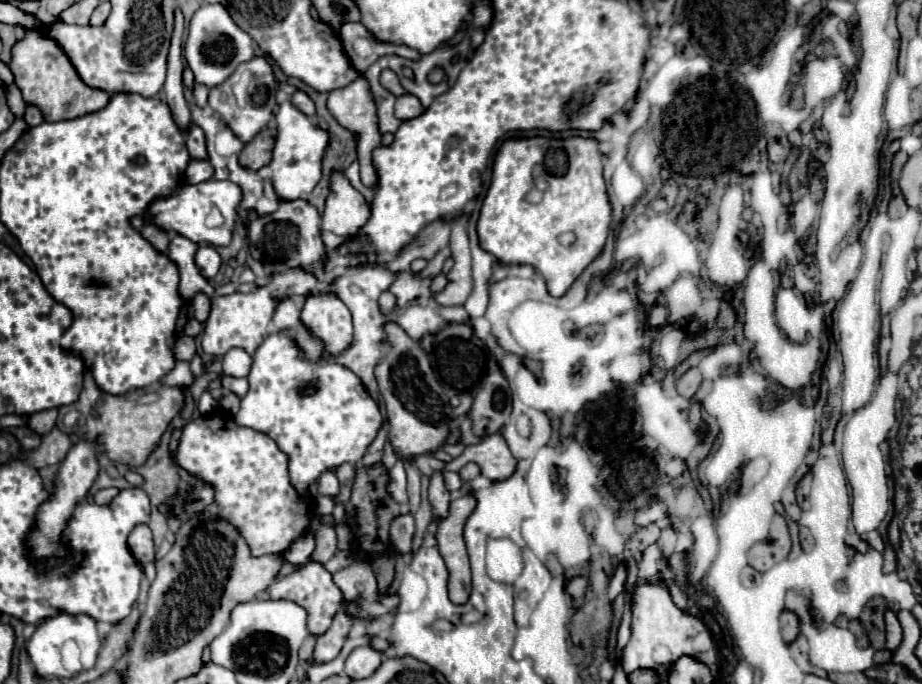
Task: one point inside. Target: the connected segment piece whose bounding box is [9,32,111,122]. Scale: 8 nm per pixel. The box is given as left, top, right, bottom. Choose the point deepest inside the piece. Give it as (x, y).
(43, 73)

